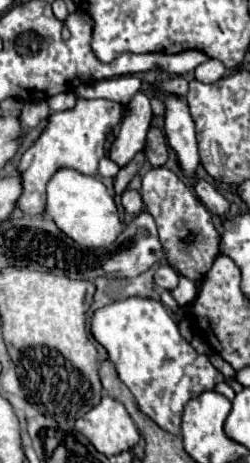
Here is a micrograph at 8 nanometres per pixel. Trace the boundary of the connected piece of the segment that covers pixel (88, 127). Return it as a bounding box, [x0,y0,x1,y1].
[19,99,127,215]

